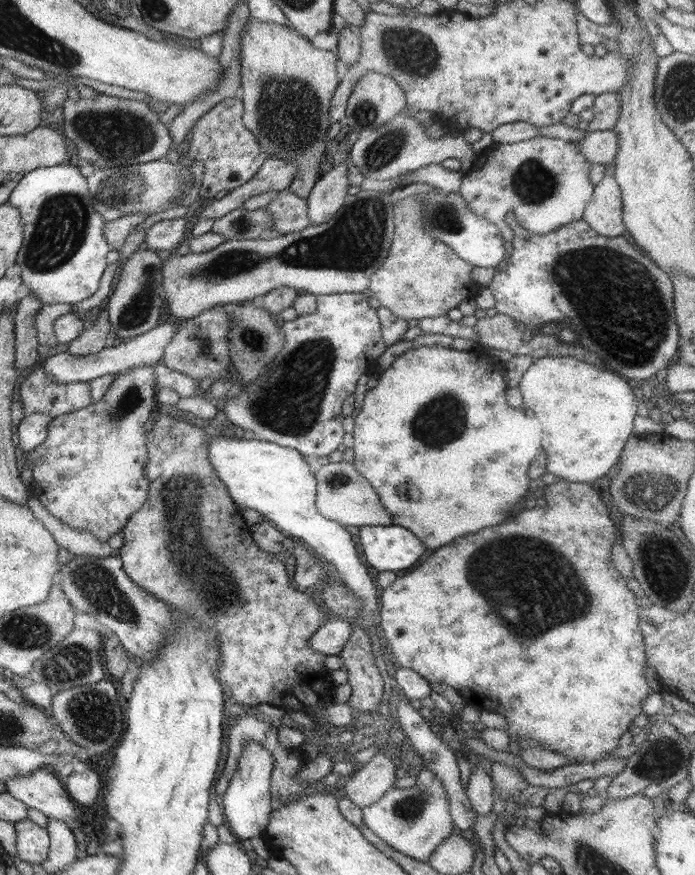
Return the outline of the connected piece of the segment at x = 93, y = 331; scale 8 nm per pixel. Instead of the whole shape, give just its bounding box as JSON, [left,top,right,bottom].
[67,306,110,356]

